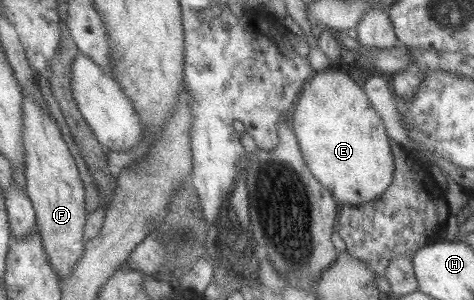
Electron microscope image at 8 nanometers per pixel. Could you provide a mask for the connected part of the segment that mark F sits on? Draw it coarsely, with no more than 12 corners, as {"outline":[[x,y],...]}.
{"outline":[[25,90],[28,196],[61,281],[88,239],[86,190],[56,120]]}

